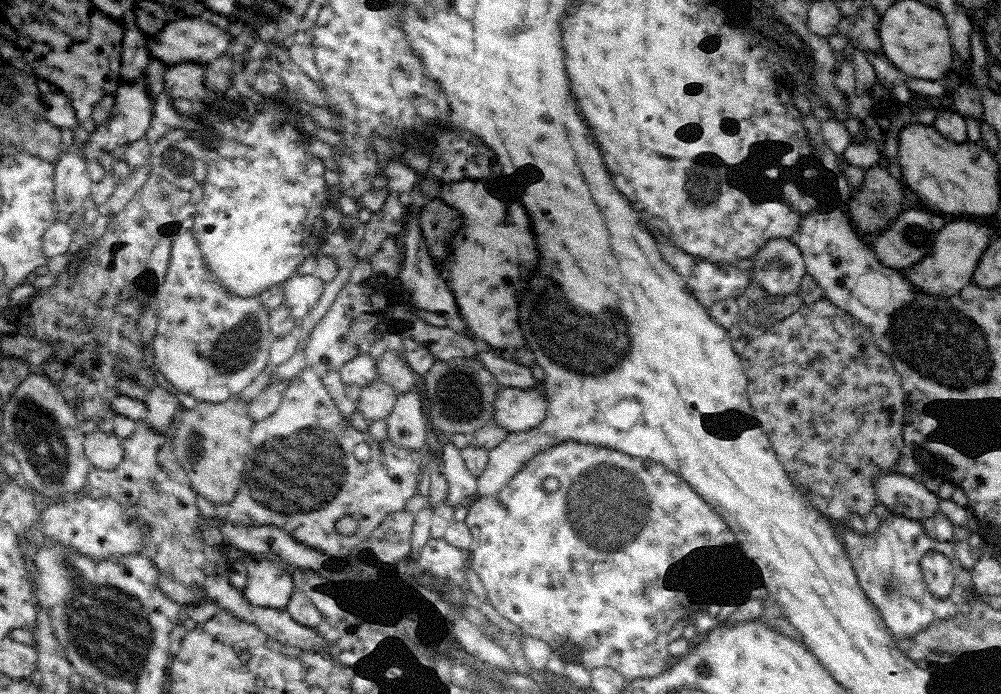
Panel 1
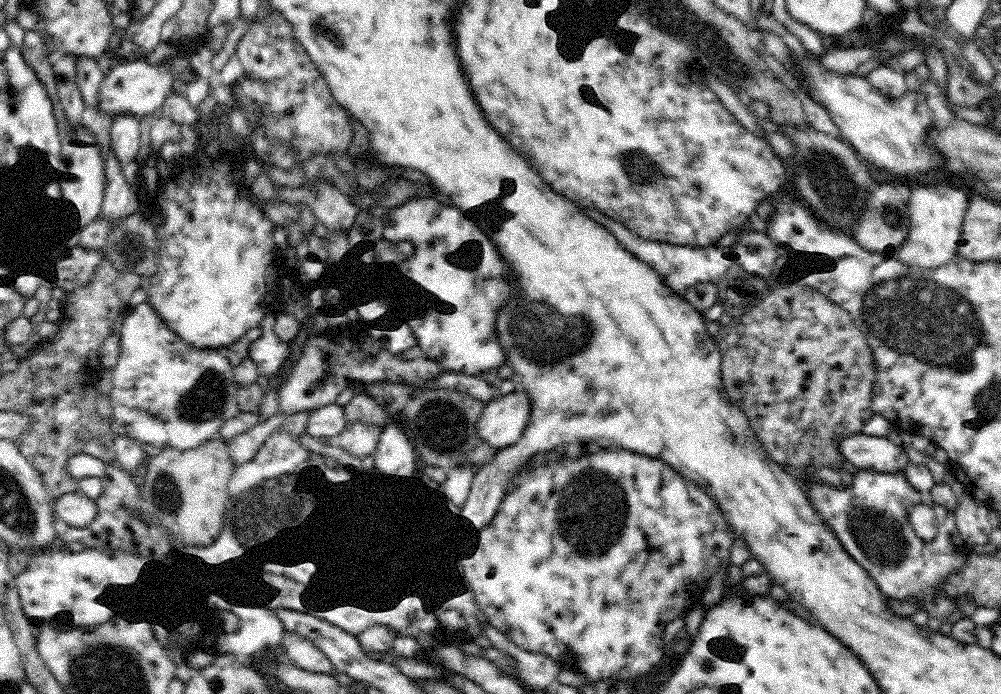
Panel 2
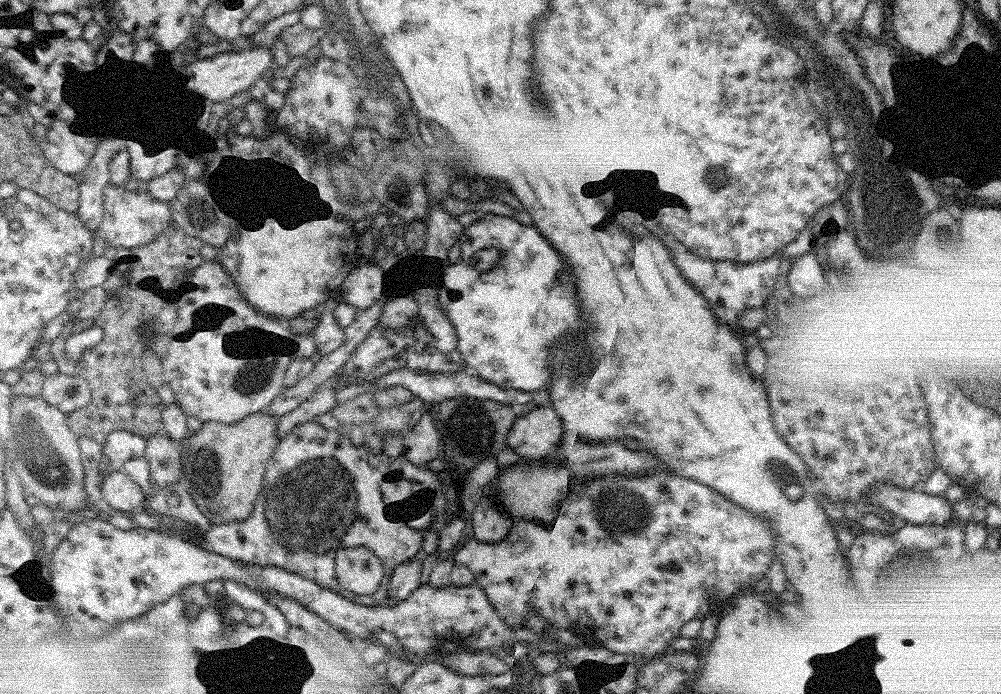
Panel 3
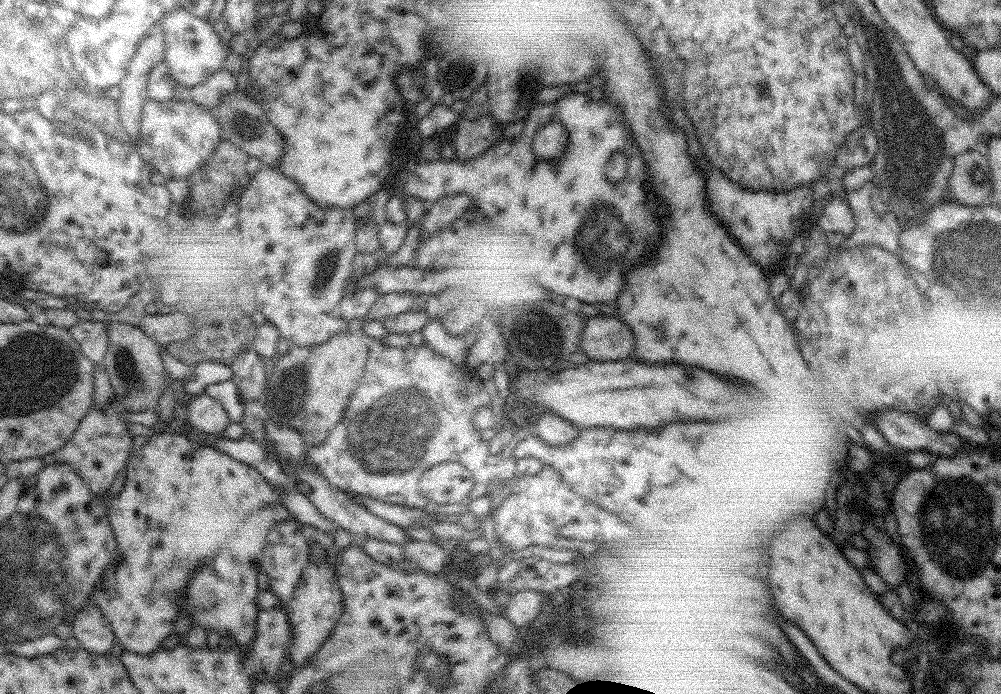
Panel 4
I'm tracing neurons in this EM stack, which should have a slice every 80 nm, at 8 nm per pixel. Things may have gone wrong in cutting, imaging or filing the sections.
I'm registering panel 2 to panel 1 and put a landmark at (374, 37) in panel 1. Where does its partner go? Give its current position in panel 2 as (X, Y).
(297, 72)

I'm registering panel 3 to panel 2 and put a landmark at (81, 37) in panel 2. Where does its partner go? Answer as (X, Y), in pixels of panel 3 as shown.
(158, 36)

